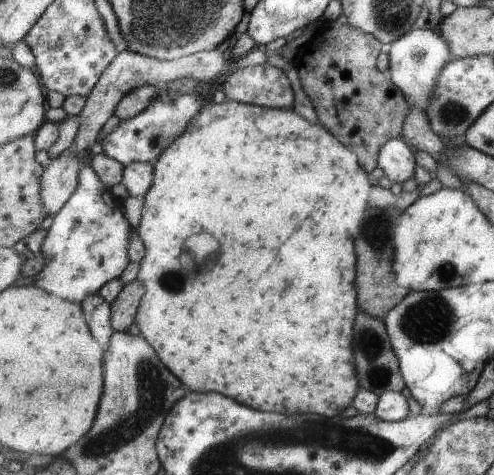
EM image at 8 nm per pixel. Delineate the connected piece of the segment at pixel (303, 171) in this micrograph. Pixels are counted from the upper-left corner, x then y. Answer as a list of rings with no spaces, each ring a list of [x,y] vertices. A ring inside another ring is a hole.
[[[226,98],[220,104],[211,103],[204,106],[187,131],[153,166],[154,182],[149,193],[144,197],[142,218],[137,228],[147,248],[147,254],[140,263],[137,276],[146,290],[135,322],[141,336],[147,338],[147,342],[151,342],[151,346],[157,350],[165,366],[182,380],[190,391],[217,390],[219,394],[233,396],[237,402],[245,402],[255,410],[275,410],[287,414],[313,412],[313,414],[333,417],[341,415],[345,408],[352,406],[353,398],[361,390],[359,380],[355,376],[357,372],[355,372],[355,356],[353,356],[353,326],[357,316],[355,238],[359,236],[363,222],[366,222],[366,211],[370,208],[371,182],[369,182],[370,174],[365,171],[358,156],[326,130],[323,124],[311,123],[304,117],[299,117],[293,109],[267,109]],[[187,250],[197,258],[203,270],[191,270],[195,262],[183,262],[183,254],[187,254]]]

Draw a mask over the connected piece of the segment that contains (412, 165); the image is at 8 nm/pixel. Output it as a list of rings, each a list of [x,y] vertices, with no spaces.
[[[402,137],[388,141],[380,150],[378,164],[393,184],[416,176],[416,150]]]

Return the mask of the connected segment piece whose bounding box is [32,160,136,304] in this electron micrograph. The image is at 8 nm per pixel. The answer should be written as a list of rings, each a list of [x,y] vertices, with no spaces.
[[[90,160],[85,161],[79,172],[78,190],[54,217],[43,242],[45,268],[32,276],[33,286],[82,304],[87,296],[98,294],[107,282],[121,276],[132,262],[129,246],[131,234],[136,230],[123,214],[122,201],[102,182]]]

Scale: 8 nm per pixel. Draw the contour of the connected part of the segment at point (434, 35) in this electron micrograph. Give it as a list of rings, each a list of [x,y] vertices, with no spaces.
[[[413,27],[411,32],[403,34],[401,38],[392,42],[388,46],[387,52],[390,56],[389,71],[393,82],[403,90],[411,107],[420,107],[425,111],[431,102],[431,96],[435,94],[437,81],[443,68],[453,61],[447,38],[443,38],[443,34],[439,31]]]

